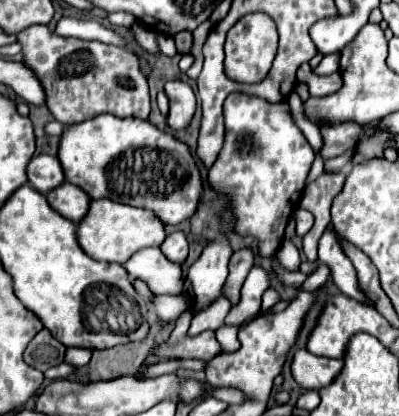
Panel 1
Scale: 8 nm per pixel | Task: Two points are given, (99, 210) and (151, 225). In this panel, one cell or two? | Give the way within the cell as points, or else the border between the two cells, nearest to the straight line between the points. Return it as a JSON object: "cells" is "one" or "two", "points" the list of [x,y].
{"cells":"one","points":[[101,222]]}

